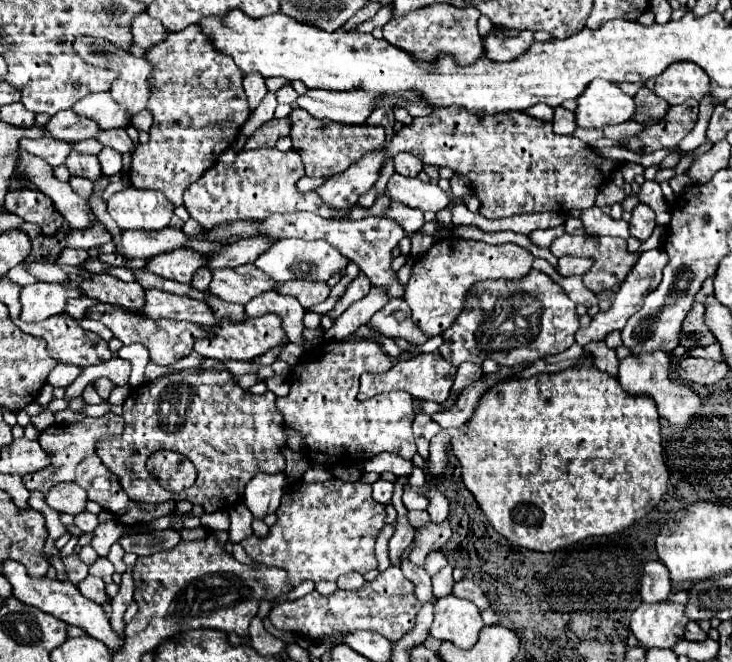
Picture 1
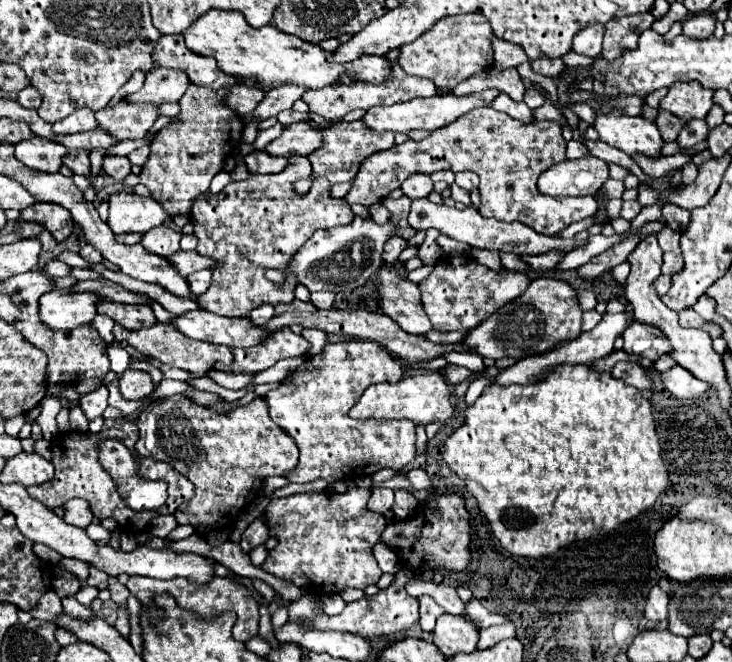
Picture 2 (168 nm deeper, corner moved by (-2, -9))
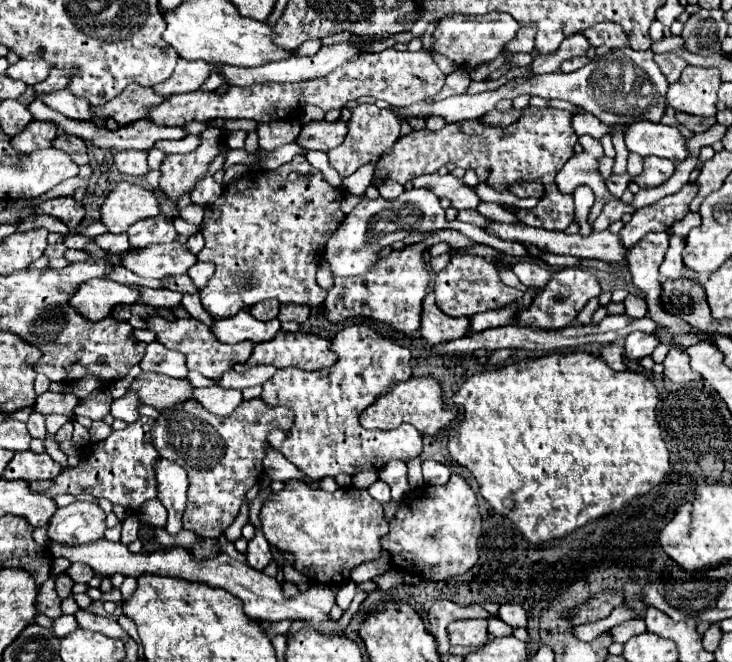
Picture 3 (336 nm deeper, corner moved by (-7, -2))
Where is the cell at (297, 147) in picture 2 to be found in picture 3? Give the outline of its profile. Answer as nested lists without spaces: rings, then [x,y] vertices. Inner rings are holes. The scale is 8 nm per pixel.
[[[326,120],[310,122],[302,128],[298,144],[308,150],[328,152],[328,150],[340,146],[346,134],[348,134],[348,124],[342,120],[338,120],[338,122],[326,122]]]

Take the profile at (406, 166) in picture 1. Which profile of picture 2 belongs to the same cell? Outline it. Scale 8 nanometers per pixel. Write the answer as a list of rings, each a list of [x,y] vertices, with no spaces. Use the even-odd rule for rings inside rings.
[[[409,175],[403,181],[401,189],[403,189],[403,195],[407,195],[411,199],[421,199],[433,191],[433,183],[431,183],[429,175]]]

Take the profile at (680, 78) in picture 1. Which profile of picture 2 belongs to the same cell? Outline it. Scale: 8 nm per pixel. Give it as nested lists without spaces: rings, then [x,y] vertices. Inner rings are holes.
[[[673,83],[669,93],[661,99],[661,109],[677,115],[679,119],[705,119],[713,105],[713,91],[699,87],[699,83]]]

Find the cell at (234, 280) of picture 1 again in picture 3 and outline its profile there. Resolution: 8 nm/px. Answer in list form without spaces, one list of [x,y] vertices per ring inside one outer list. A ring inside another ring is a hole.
[[[296,154],[292,162],[280,166],[278,170],[250,172],[240,180],[228,184],[222,196],[206,208],[204,222],[200,224],[206,246],[198,254],[198,260],[216,264],[214,276],[208,280],[206,288],[200,290],[200,300],[208,314],[216,320],[228,318],[238,310],[248,310],[252,308],[252,304],[264,302],[268,298],[276,298],[282,304],[306,304],[316,312],[324,304],[326,296],[326,290],[316,284],[316,268],[328,236],[332,236],[332,232],[344,220],[344,214],[340,210],[342,198],[342,192],[332,188],[324,180],[322,172],[312,168],[310,162],[300,154]],[[290,172],[296,172],[298,180],[290,182]],[[304,176],[310,176],[310,182],[306,182]]]

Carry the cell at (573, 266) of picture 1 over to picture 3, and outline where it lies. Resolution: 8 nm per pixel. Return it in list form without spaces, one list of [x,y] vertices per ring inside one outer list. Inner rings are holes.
[[[688,182],[682,186],[680,192],[672,196],[664,196],[662,200],[654,202],[652,206],[638,208],[632,216],[632,220],[622,228],[620,238],[624,246],[630,250],[644,234],[648,232],[660,232],[668,230],[674,222],[682,220],[688,214],[688,204],[698,194],[696,182]]]

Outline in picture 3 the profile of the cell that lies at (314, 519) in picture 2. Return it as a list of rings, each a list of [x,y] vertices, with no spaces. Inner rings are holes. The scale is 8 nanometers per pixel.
[[[288,480],[280,492],[272,492],[260,510],[266,540],[294,554],[294,568],[312,582],[342,584],[350,578],[352,568],[362,562],[380,558],[380,538],[388,534],[380,502],[372,500],[368,490],[338,488],[336,492],[312,490],[302,480]]]

